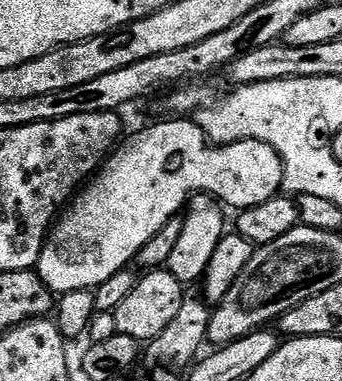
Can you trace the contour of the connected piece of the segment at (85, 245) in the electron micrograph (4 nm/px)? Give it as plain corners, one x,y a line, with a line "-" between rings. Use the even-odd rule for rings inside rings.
165,119
158,125
153,125
150,129
145,129
142,133
137,133
133,138
122,140
109,154
107,160
97,170
95,176
74,196
71,204
60,214
59,220
54,224
50,234
45,238
45,246
41,252
41,257
37,260
35,272
38,277
43,279
43,283
50,289
54,295
70,293
71,291
83,291
84,289
93,291
98,285
107,283
111,275
115,275
121,269
126,268
130,263
136,262
137,252
150,239
159,235
167,223
167,219
178,216
188,206
191,198
198,193
208,193
210,197
216,197
222,206
230,205
233,211
240,211
247,207
259,207
259,203
267,203
267,199
278,196
282,192
281,184
283,183
283,163
279,155
267,143
262,141
240,141
230,145
214,145
205,136
203,131
193,119

